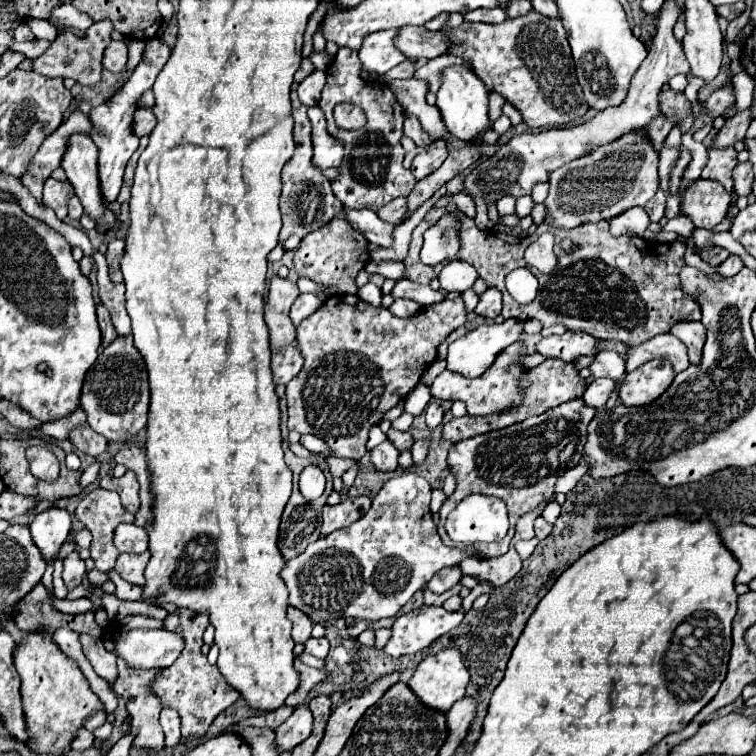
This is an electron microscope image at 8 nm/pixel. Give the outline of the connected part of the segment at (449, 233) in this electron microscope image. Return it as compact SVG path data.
M445 213L437 221L437 225L425 231L425 241L421 249L421 261L427 265L437 265L445 259L455 259L461 249L461 219L453 217L453 213Z

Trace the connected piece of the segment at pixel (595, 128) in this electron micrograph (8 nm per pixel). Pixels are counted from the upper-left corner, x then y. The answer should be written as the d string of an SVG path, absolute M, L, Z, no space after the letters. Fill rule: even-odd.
M665 1L663 13L661 13L659 25L657 25L655 41L647 53L647 59L637 69L637 73L629 85L629 93L621 105L599 111L591 121L587 121L583 125L553 127L553 129L539 131L539 133L519 133L519 135L511 137L507 143L503 143L499 147L499 151L493 157L475 163L475 167L469 171L469 175L463 181L463 193L469 195L473 201L485 199L487 205L493 201L499 201L503 195L513 195L513 197L529 195L533 185L549 181L549 173L553 173L553 169L559 169L561 165L565 165L573 159L589 155L597 147L615 141L617 137L621 137L623 133L627 133L631 129L637 129L637 125L647 125L651 119L663 115L659 111L661 87L679 73L683 73L687 78L691 76L689 63L685 59L681 43L673 37L673 25L675 25L679 13L681 13L681 9L673 1Z

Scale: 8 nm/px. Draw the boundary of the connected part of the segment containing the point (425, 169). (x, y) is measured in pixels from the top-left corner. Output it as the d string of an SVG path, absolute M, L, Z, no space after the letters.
M423 149L411 165L411 171L417 179L427 177L429 173L433 173L435 169L441 167L441 163L447 159L447 149Z

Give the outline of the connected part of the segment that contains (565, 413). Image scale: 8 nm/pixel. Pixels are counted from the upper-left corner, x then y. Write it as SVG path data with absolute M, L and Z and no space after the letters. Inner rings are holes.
M573 399L567 403L561 403L559 407L549 409L547 413L529 417L521 423L515 423L511 427L485 433L485 471L481 469L481 437L471 437L465 441L457 441L449 447L449 465L451 471L457 477L457 489L455 493L443 503L439 515L439 533L443 537L443 543L449 547L473 547L483 557L499 557L509 549L509 541L515 533L515 523L523 513L529 513L537 509L541 503L549 501L555 493L557 479L571 467L579 463L583 457L585 437L587 437L587 425L595 417L597 409L585 405L585 401ZM469 493L485 493L493 497L501 497L509 507L509 521L511 529L507 537L501 543L489 543L489 545L455 545L447 533L445 533L445 519L447 515L457 507L457 503L467 497Z

